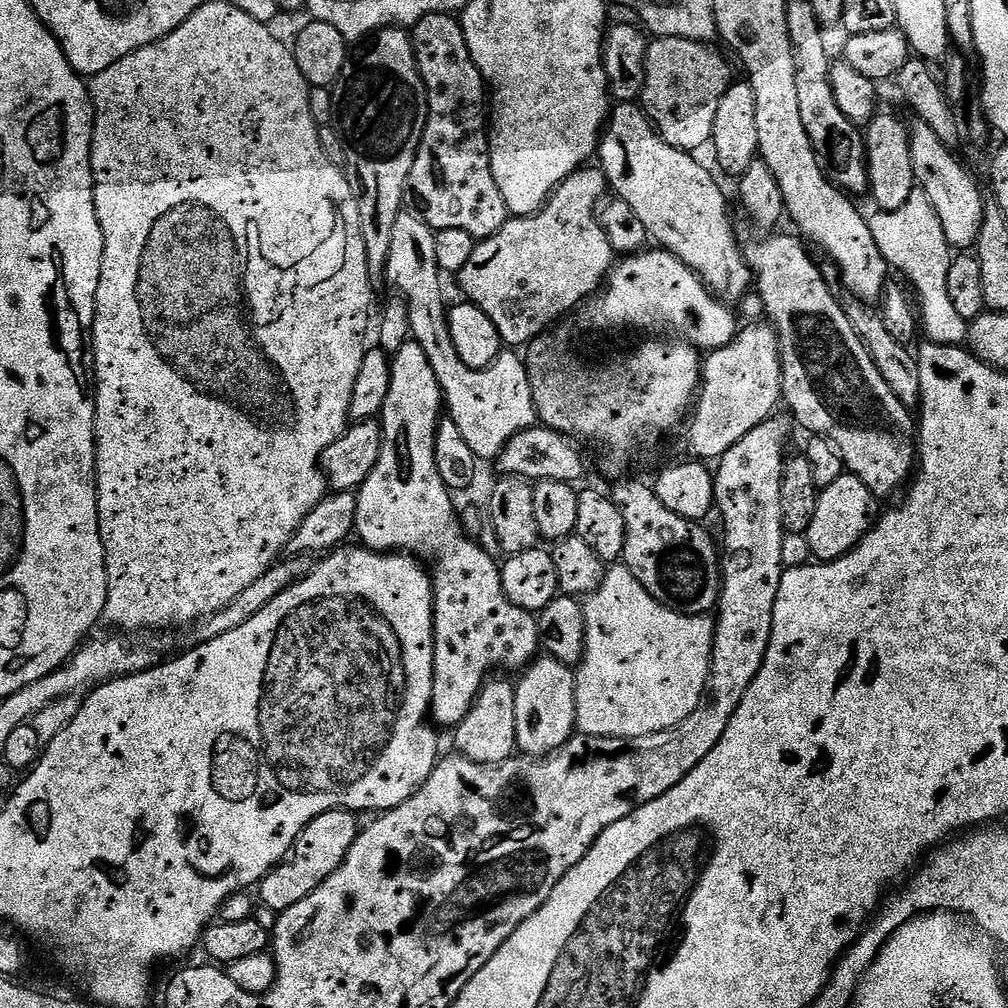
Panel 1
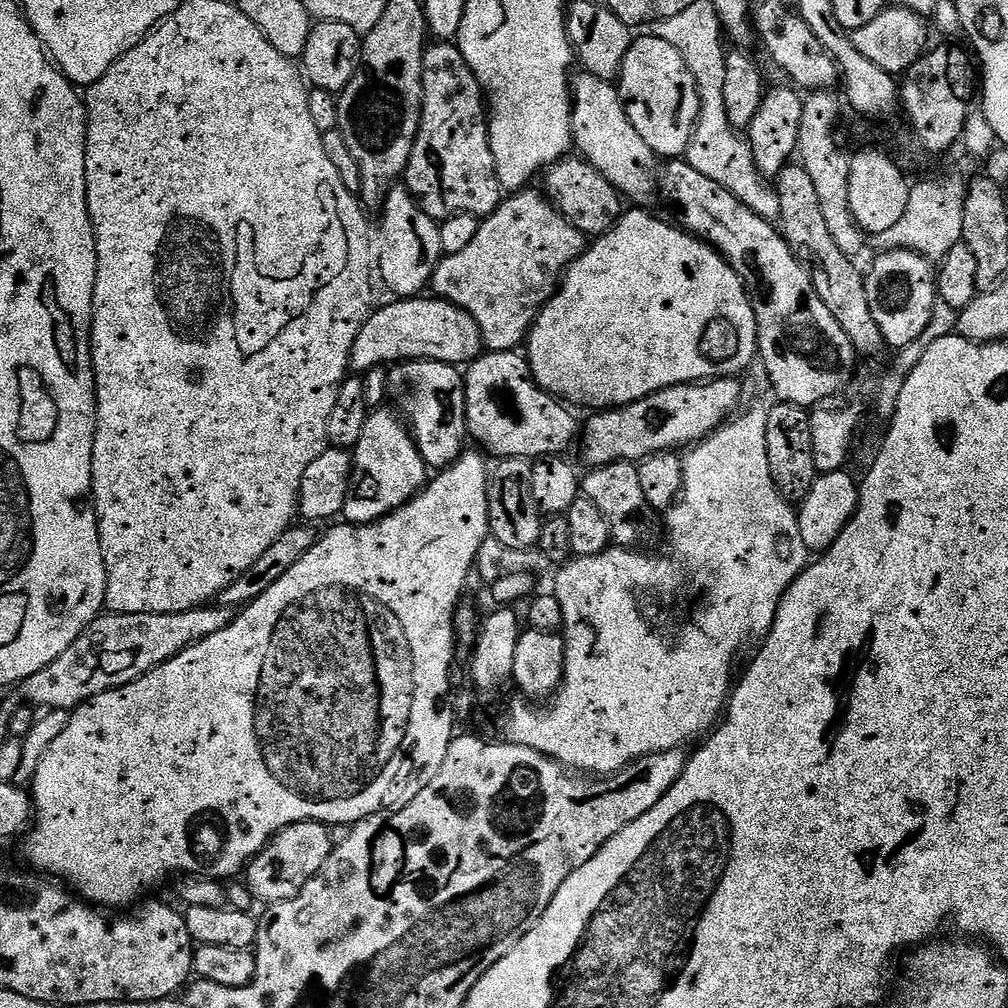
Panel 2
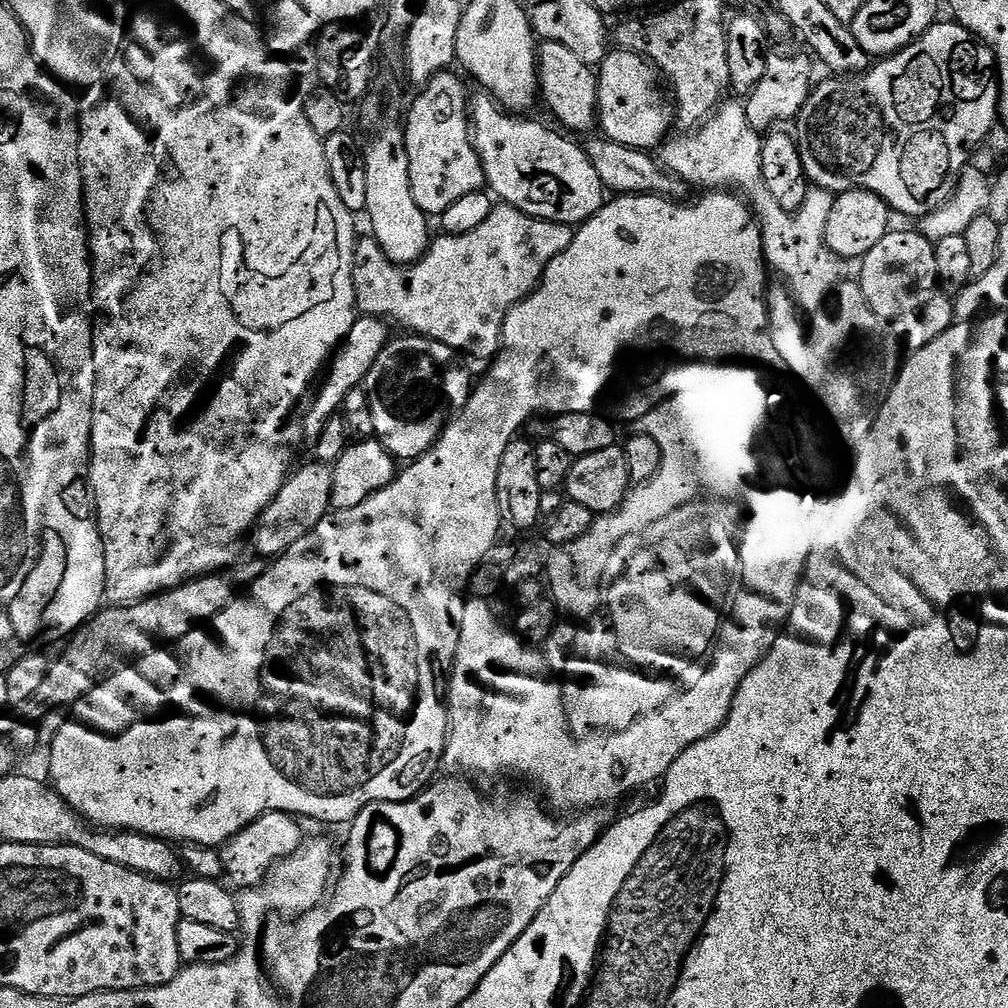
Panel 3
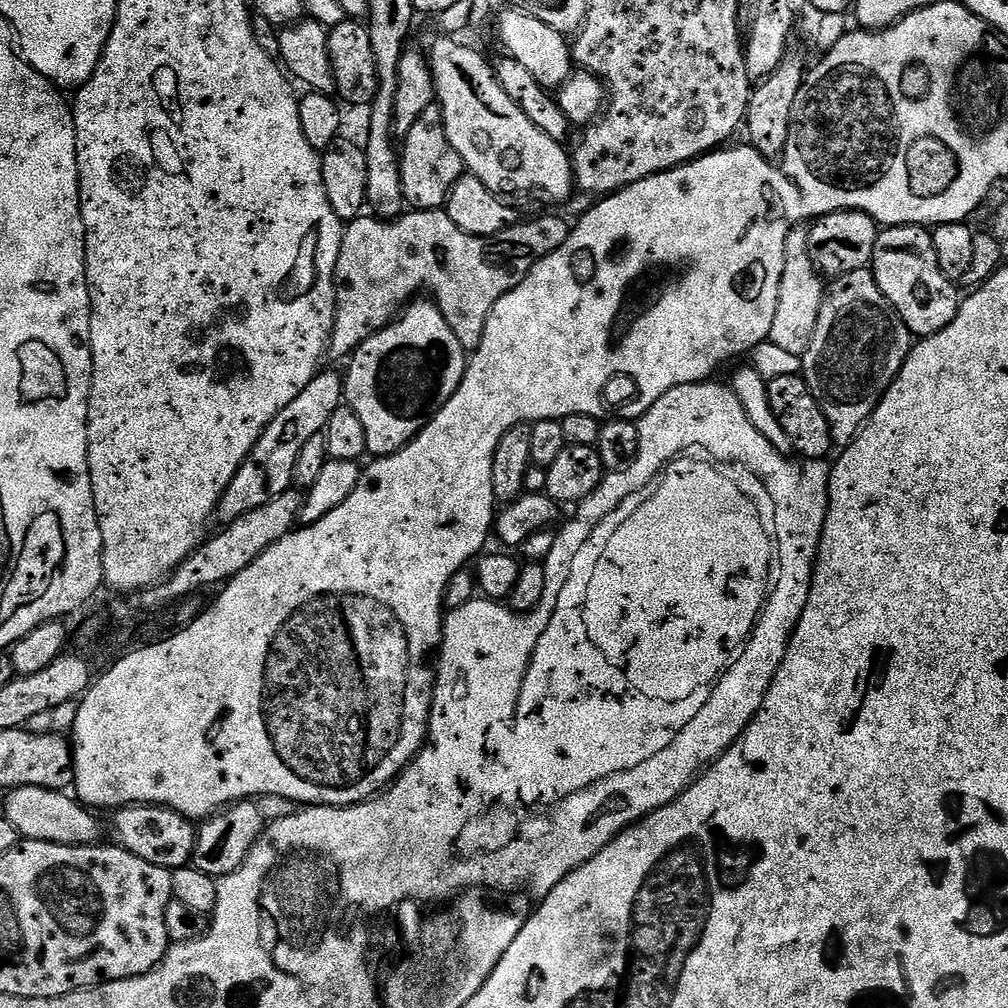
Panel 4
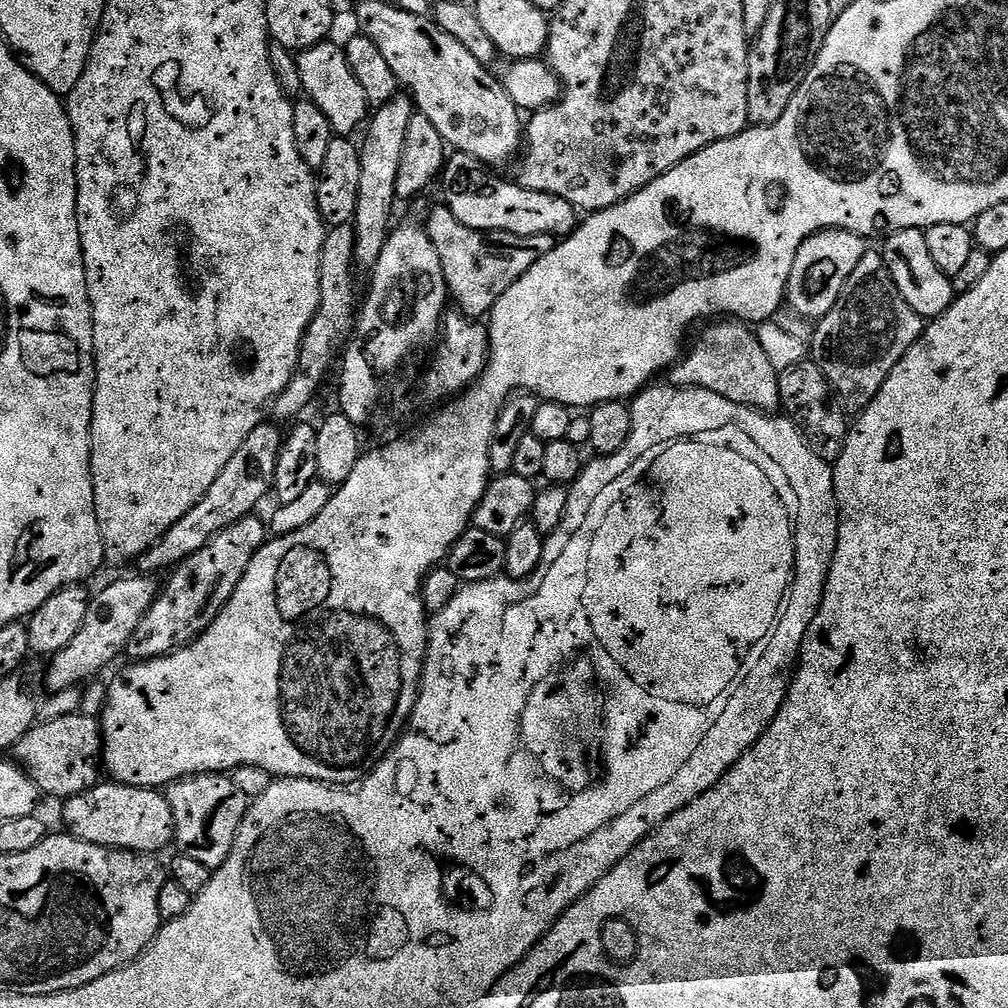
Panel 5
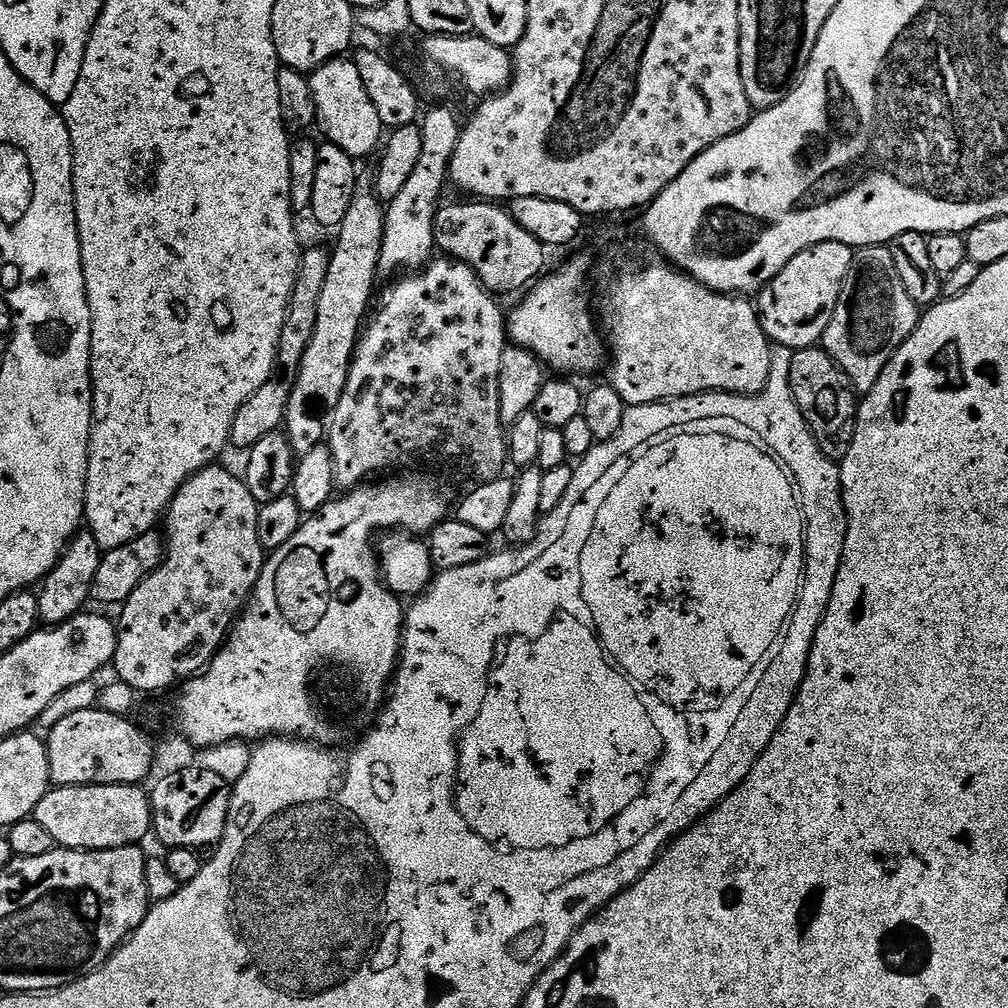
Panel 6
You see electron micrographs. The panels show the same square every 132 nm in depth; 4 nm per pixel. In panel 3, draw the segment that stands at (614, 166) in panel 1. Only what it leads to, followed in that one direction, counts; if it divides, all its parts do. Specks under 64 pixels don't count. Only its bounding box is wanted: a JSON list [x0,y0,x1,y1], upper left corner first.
[538,40,600,132]

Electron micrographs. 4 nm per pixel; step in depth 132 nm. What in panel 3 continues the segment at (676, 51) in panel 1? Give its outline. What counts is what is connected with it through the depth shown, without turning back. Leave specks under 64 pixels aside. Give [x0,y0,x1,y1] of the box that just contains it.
[598,51,674,150]

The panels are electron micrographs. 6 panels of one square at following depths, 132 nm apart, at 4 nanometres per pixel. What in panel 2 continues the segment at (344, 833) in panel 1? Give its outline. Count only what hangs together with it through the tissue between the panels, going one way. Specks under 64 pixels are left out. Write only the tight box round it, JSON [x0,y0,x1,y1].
[246,820,333,906]

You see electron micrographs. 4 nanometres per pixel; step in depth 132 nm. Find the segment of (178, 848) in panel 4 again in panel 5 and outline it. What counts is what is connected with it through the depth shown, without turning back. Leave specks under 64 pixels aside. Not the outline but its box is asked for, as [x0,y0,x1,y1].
[63,782,175,855]

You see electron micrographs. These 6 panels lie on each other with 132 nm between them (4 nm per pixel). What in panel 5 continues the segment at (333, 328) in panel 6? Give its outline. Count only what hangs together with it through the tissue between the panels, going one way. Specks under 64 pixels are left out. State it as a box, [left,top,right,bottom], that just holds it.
[354,94,414,270]

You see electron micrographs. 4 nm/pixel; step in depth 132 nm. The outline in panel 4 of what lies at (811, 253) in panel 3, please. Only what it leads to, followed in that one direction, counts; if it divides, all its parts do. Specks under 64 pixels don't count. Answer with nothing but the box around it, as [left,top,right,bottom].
[769,226,825,357]

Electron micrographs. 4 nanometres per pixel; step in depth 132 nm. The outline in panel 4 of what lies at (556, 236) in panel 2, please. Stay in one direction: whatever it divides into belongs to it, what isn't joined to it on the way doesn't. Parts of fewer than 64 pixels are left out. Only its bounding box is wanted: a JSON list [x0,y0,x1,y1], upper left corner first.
[328,208,570,361]

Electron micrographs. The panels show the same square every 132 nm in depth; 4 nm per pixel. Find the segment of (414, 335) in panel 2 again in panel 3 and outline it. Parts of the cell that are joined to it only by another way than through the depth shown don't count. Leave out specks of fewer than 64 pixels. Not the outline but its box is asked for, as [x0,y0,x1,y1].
[304,315,390,441]

